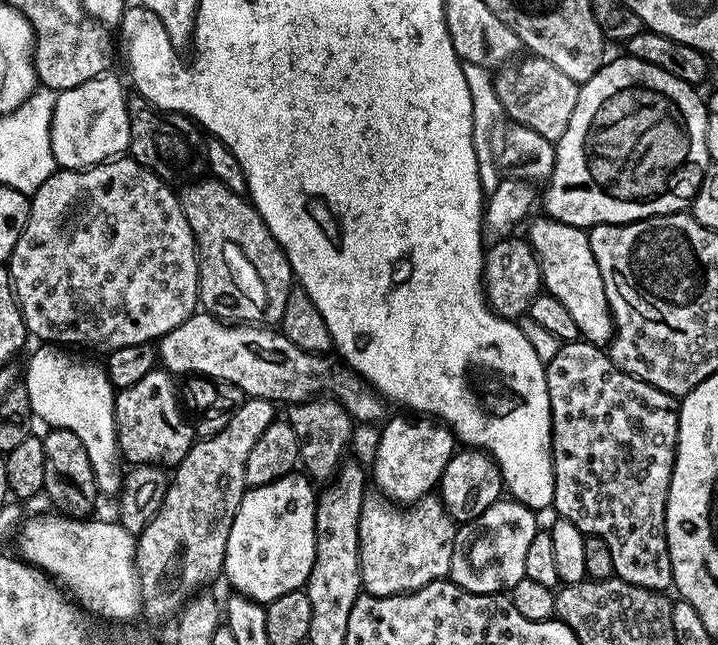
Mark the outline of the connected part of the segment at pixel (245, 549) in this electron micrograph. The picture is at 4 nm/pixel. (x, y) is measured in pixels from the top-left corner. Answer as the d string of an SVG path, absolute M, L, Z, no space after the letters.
M289 474L257 488L249 487L234 514L230 538L226 542L223 579L232 583L231 591L267 606L282 594L299 592L307 585L315 558L315 512L317 493L312 493L313 481L307 475Z

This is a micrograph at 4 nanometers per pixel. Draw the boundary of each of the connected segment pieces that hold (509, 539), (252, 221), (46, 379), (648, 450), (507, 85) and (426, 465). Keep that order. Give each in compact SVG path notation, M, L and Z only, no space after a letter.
M501 498L478 518L461 523L454 538L452 583L466 592L504 594L525 579L526 550L538 530L537 513L511 498Z
M196 178L184 186L184 189L179 189L178 195L186 214L186 222L190 222L190 230L196 239L196 256L200 259L199 307L225 322L257 326L279 325L286 308L286 298L294 286L294 277L282 246L272 237L264 219L244 196L234 194L234 190L222 186L222 182L211 178Z
M40 346L28 360L28 373L22 385L29 392L33 417L45 420L49 429L65 428L76 434L90 458L98 492L115 497L125 473L120 468L122 457L116 441L116 392L103 363L95 364L75 354L80 355L60 346Z
M581 338L561 343L558 354L546 361L546 390L550 394L550 414L552 415L552 469L554 470L554 498L552 508L561 520L574 522L578 530L589 536L600 536L611 550L616 576L632 585L656 591L667 591L673 583L673 564L670 562L668 541L665 538L665 510L668 487L672 477L672 467L676 461L676 439L680 414L673 397L662 390L626 374L616 366L603 347L588 343Z
M528 54L515 62L501 65L493 75L493 82L503 115L509 121L526 126L553 142L566 134L566 126L570 126L570 114L574 114L578 84L566 78L558 66L546 62L541 56Z
M400 414L404 416L396 416L391 420L391 418L385 419L383 421L382 427L384 429L380 432L380 441L376 444L376 457L372 460L372 470L370 466L370 480L371 483L377 484L379 495L385 496L387 500L392 501L393 504L398 504L401 506L407 506L409 504L417 504L419 500L424 499L425 496L429 495L439 485L440 479L442 478L442 474L446 470L446 462L450 462L450 458L452 457L452 453L457 451L458 441L455 436L452 435L451 428L448 427L447 424L435 419L429 418L424 414Z

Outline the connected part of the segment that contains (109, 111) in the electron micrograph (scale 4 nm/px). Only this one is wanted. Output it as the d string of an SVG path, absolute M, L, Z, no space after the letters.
M105 74L90 82L82 82L82 86L74 86L70 90L59 93L54 106L54 116L50 122L50 146L57 165L64 170L87 170L94 164L103 164L129 151L132 142L130 118L128 117L128 101L126 91L120 85L116 74Z

